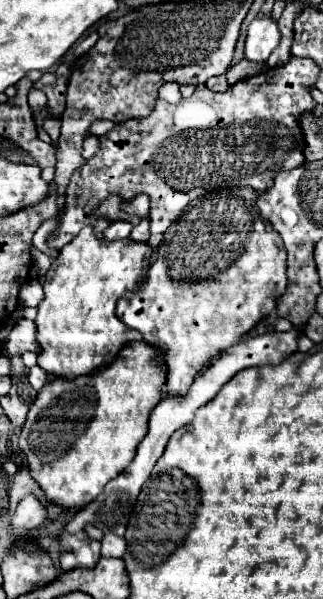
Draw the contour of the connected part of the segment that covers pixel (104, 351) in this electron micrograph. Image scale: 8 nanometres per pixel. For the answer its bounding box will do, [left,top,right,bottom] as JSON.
[36,228,146,380]

